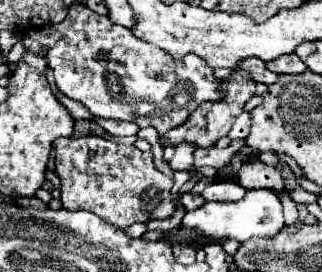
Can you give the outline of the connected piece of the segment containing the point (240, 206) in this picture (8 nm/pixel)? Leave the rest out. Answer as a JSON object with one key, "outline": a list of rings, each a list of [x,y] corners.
{"outline":[[[272,188],[248,190],[242,200],[206,202],[204,206],[187,212],[182,219],[182,227],[198,231],[202,236],[212,238],[212,240],[236,240],[240,244],[254,238],[254,236],[274,238],[286,226],[284,214],[282,214],[282,202],[278,198],[278,192]]]}

